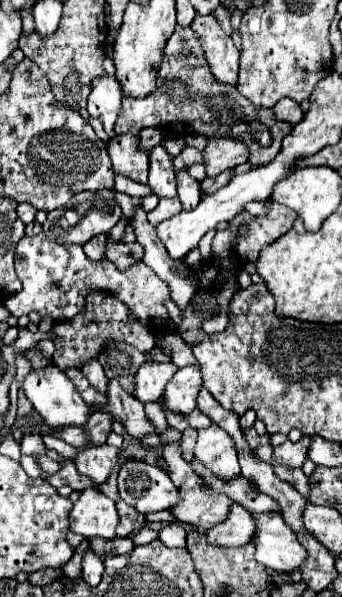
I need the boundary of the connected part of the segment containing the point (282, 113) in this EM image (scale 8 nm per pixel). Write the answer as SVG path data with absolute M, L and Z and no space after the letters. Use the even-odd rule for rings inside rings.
M282 99L278 101L278 105L274 105L274 115L278 121L286 121L290 125L296 125L298 121L302 121L304 113L300 109L300 105L296 101L290 101L290 99Z

